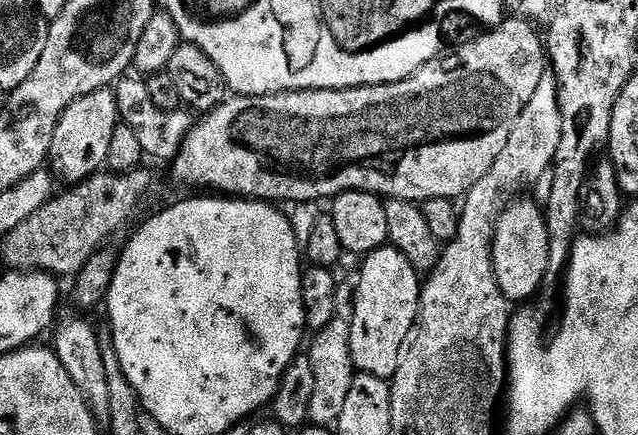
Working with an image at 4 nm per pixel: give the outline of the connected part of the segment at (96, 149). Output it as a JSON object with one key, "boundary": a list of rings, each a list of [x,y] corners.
{"boundary":[[[112,88],[91,91],[91,95],[83,95],[79,99],[75,99],[75,103],[71,103],[71,107],[67,107],[67,111],[63,111],[63,115],[55,127],[55,135],[51,139],[47,161],[51,166],[52,172],[60,180],[62,177],[63,180],[69,181],[65,183],[70,186],[78,185],[80,181],[85,181],[88,177],[93,176],[104,166],[107,159],[107,151],[111,148],[111,135],[114,133],[118,123],[117,94]]]}

